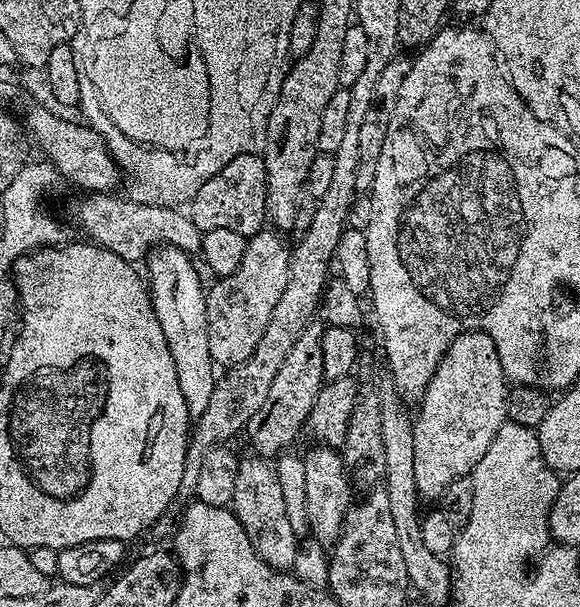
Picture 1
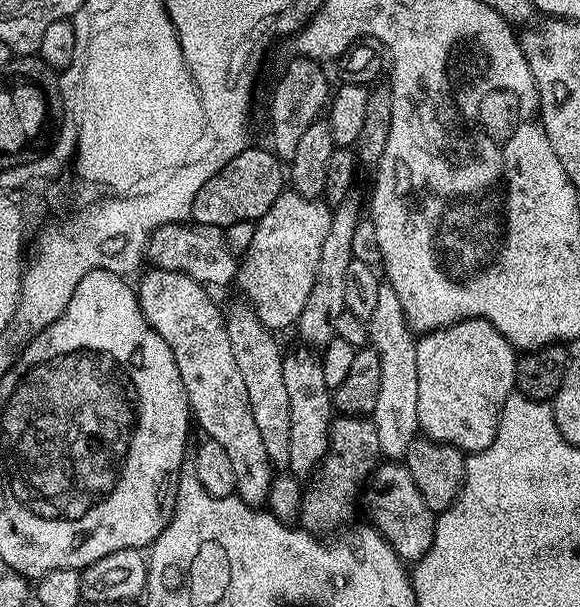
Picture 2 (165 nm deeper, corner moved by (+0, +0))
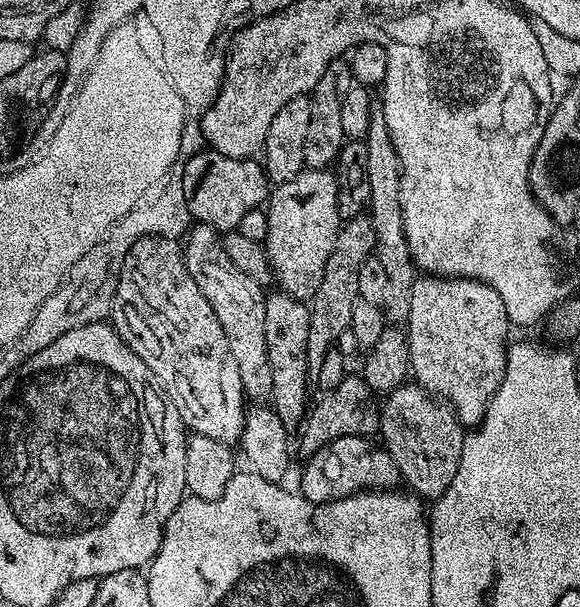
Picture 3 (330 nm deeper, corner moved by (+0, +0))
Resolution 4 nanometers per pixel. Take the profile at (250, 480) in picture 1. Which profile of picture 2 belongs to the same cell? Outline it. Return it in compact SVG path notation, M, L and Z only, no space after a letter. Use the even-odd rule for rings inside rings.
M155 266L147 270L149 272L138 283L140 309L146 322L150 322L174 354L191 415L195 423L196 420L200 423L203 435L218 442L230 457L230 463L234 465L235 495L248 504L263 505L272 489L274 465L268 460L266 446L262 446L250 410L246 382L242 382L242 370L238 370L234 350L230 350L230 338L224 325L225 313L212 301L208 293L211 291L194 278Z

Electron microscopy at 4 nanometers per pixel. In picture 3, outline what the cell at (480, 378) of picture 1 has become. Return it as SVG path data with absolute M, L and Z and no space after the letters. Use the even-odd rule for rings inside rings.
M421 275L410 294L408 357L415 383L451 404L461 424L475 426L506 374L510 321L498 290L460 276Z

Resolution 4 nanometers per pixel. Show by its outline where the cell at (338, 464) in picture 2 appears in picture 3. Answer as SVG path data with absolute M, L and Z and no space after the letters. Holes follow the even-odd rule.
M347 374L338 386L320 396L321 400L311 405L303 421L304 433L300 436L300 448L305 457L312 456L318 448L326 447L343 436L375 437L380 431L380 410L377 393L370 390L363 375Z

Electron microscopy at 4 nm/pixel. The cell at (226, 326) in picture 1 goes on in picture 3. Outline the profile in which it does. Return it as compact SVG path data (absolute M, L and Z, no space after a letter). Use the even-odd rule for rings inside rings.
M305 168L290 182L275 185L266 201L270 234L264 248L272 267L274 284L279 291L295 300L311 301L322 282L326 258L334 250L334 238L342 223L338 214L338 182L335 171L328 168Z

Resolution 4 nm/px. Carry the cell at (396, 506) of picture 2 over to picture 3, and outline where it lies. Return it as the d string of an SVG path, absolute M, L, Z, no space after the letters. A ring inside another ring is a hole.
M343 436L307 457L300 472L299 495L315 504L329 504L358 490L392 490L401 483L400 471L387 448L366 436Z

